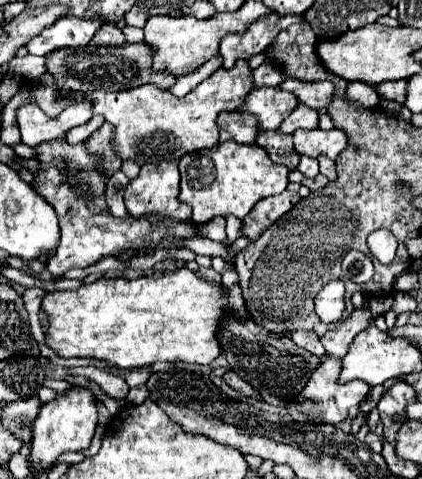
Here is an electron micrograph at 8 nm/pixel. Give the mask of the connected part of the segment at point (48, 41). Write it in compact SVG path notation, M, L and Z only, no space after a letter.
M64 17L56 21L52 27L46 27L42 35L36 35L36 39L30 39L26 43L28 53L32 55L46 55L48 51L70 47L70 49L82 49L90 43L92 35L100 29L98 19L76 19L76 17Z

